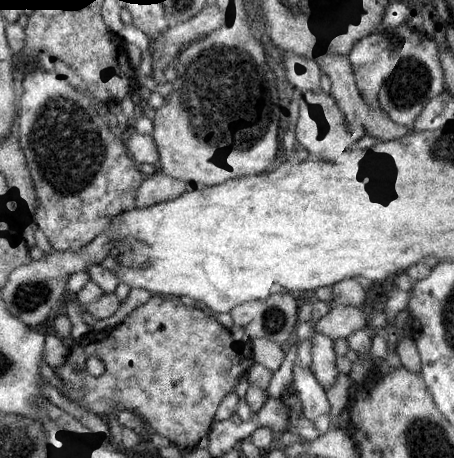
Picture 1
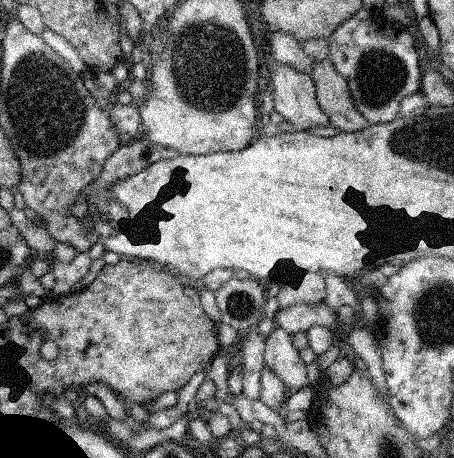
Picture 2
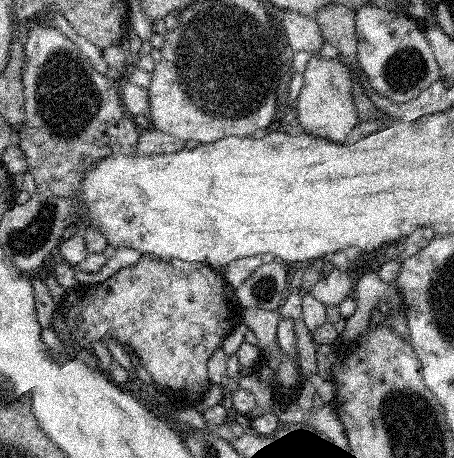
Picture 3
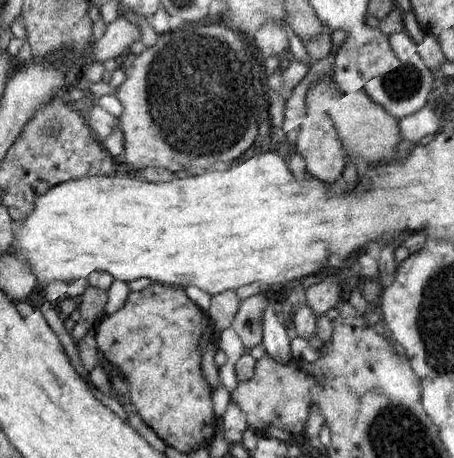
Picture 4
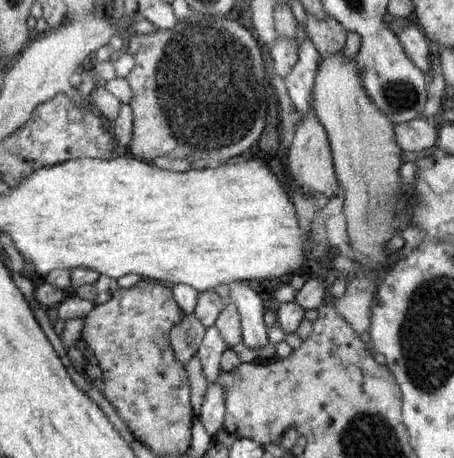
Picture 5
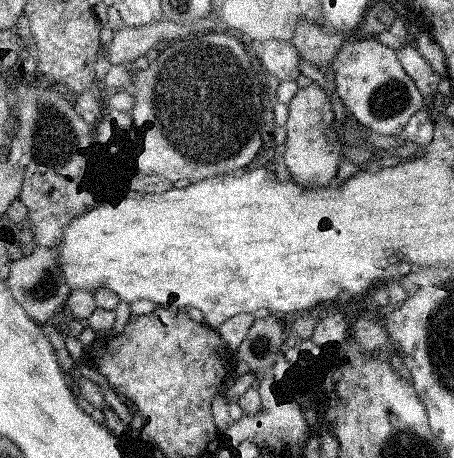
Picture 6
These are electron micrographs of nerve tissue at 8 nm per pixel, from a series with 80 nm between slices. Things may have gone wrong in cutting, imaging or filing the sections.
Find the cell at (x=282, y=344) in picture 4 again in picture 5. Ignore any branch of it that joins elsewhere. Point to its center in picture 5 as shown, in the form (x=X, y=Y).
(x=254, y=334)

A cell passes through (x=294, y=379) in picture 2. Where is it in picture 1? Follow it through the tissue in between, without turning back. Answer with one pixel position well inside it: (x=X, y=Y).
(x=324, y=362)

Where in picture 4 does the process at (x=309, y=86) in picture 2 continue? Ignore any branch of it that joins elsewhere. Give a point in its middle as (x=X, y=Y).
(x=318, y=142)

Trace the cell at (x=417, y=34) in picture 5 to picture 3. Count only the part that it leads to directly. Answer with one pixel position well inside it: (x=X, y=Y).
(x=450, y=53)

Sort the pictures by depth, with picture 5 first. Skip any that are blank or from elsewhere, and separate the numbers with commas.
5, 4, 6, 3, 1, 2

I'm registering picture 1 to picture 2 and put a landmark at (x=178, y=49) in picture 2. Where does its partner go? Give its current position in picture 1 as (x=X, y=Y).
(x=197, y=81)

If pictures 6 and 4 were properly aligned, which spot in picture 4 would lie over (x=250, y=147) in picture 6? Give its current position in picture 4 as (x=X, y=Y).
(x=247, y=137)

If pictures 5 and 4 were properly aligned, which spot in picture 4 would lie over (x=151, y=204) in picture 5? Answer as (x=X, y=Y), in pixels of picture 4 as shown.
(x=145, y=218)

